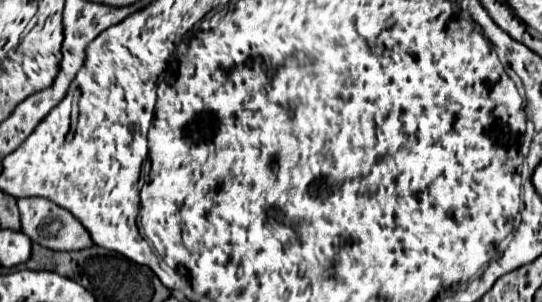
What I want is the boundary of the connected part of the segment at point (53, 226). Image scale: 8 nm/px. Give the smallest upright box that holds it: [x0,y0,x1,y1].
[17,197,95,251]

